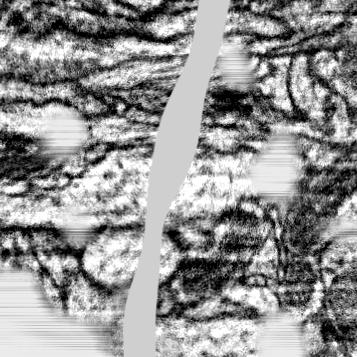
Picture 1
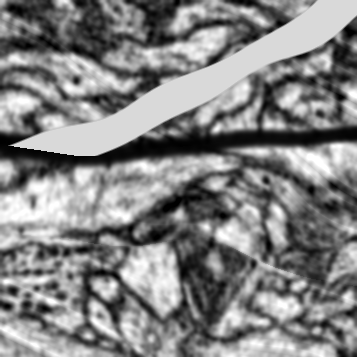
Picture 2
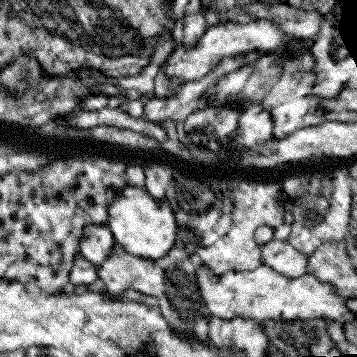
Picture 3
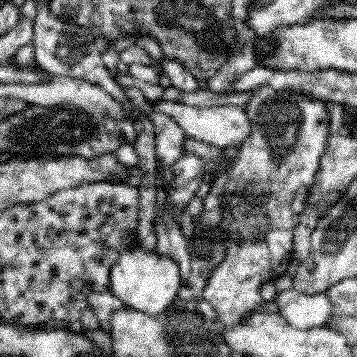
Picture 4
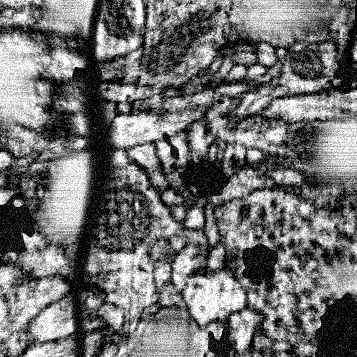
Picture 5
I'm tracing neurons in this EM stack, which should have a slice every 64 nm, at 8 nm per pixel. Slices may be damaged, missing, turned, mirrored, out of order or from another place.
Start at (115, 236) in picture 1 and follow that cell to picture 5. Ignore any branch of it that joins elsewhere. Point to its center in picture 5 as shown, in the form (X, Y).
(211, 297)

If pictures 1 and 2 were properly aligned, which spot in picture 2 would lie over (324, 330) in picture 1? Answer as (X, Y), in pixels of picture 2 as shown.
(347, 335)

